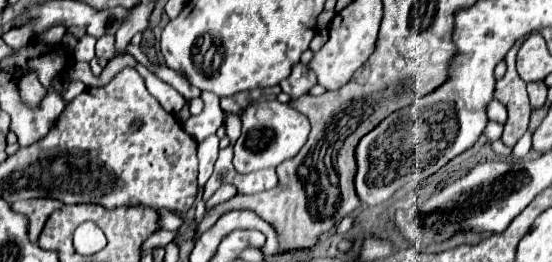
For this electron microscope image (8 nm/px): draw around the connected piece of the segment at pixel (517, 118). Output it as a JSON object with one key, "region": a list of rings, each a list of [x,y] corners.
{"region":[[[522,39],[516,41],[514,47],[508,51],[508,55],[506,55],[508,71],[500,81],[496,81],[496,91],[494,91],[494,99],[504,103],[508,109],[508,121],[504,125],[502,141],[510,147],[516,145],[516,141],[526,133],[528,121],[530,121],[530,103],[528,103],[526,83],[518,77],[516,65],[514,65],[518,45],[522,45]]]}

